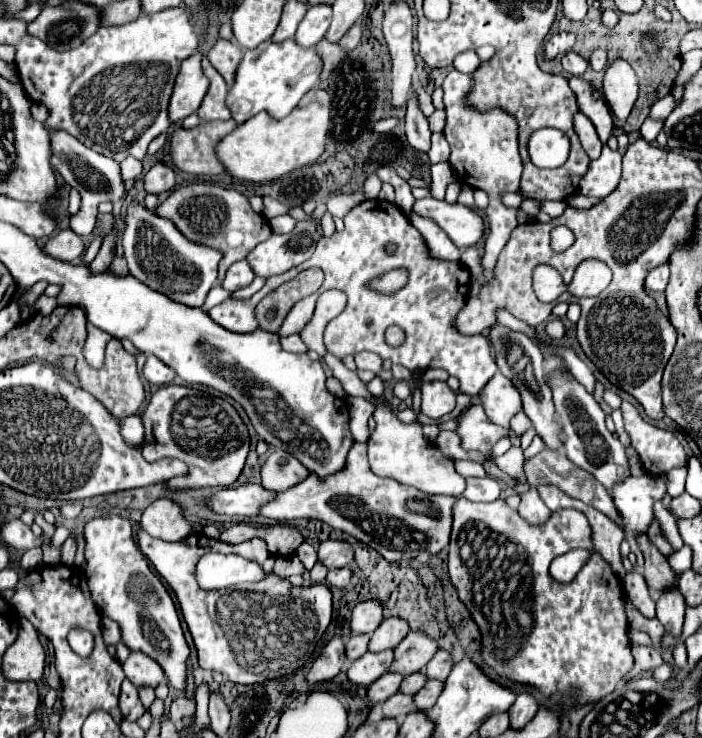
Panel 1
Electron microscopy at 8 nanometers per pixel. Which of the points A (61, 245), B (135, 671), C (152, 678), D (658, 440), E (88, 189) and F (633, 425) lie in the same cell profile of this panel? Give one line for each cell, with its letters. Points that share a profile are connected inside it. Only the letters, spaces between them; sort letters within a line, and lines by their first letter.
A
B C
D F
E

